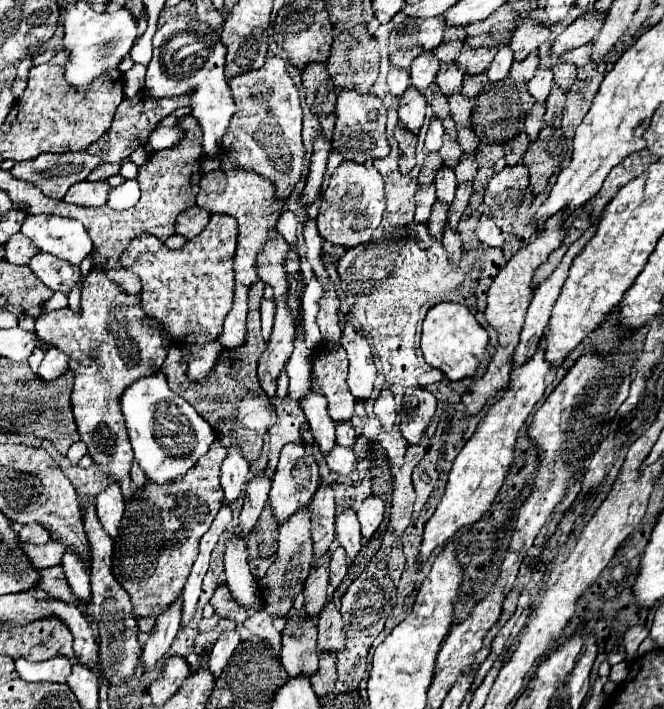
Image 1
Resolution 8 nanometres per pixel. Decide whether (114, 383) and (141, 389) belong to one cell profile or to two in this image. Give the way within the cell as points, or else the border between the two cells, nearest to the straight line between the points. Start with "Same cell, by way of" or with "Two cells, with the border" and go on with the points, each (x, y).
Two cells, with the border (130, 443), (126, 421), (121, 413), (121, 395), (137, 379), (145, 378), (145, 375), (152, 375), (161, 371)

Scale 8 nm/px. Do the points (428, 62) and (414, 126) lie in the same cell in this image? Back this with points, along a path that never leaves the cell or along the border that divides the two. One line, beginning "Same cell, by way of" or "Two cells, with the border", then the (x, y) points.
Two cells, with the border (411, 85), (416, 90), (420, 90), (420, 92), (424, 93)

